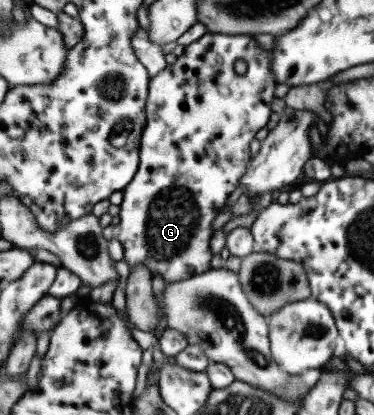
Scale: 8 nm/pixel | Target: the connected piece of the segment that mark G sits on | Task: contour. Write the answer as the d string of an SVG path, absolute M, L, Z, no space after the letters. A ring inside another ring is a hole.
M206 32L202 37L184 47L183 56L165 70L161 71L157 76L153 76L150 82L150 95L146 106L147 126L144 127L140 150L140 165L137 174L133 180L124 188L124 200L120 205L119 223L120 232L118 240L123 247L123 256L130 267L138 267L138 264L145 264L149 267L152 274L159 274L162 280L167 283L179 283L184 280L191 279L192 276L210 271L211 269L211 236L213 236L213 228L211 222L215 220L217 210L222 209L225 205L225 196L229 196L235 188L237 188L237 180L241 180L241 176L245 174L247 168L247 160L249 160L249 142L255 136L257 130L261 130L265 126L265 122L269 120L267 116L271 114L271 100L274 97L276 81L271 75L270 65L273 58L270 52L262 49L255 41L254 34L244 35L235 34L228 35L223 33ZM237 60L245 63L247 70L244 74L236 74L234 64Z

